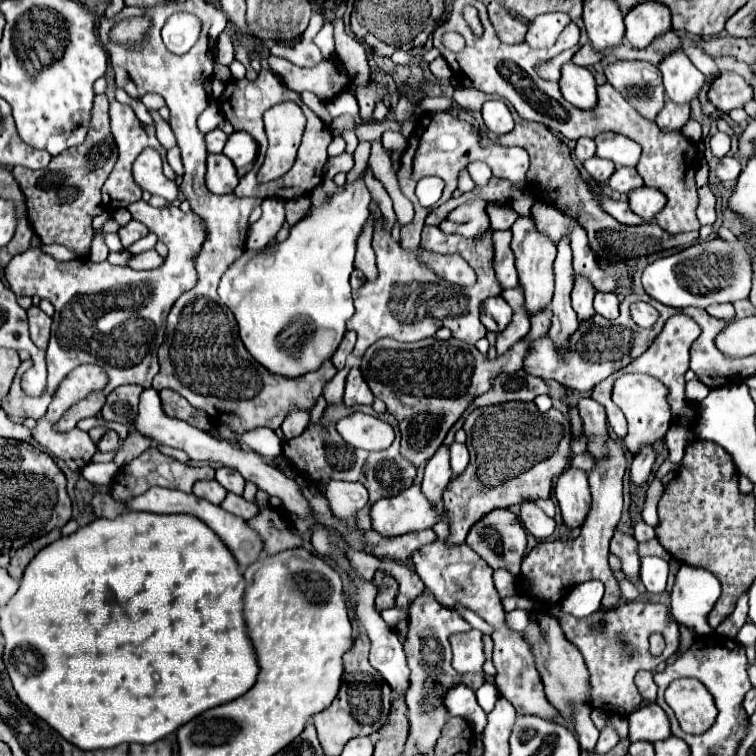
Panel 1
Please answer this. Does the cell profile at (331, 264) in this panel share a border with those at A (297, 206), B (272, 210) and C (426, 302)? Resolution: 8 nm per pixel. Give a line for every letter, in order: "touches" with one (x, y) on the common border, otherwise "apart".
A: touches (301, 218)
B: touches (259, 249)
C: touches (353, 310)

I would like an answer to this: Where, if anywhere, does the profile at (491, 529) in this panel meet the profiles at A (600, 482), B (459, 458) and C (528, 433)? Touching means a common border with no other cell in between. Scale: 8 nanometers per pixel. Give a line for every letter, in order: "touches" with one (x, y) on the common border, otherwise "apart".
A: touches (521, 565)
B: apart
C: touches (482, 517)

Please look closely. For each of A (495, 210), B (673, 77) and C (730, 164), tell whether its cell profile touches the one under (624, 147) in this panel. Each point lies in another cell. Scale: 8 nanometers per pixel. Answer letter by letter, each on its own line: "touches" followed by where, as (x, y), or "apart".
A: apart
B: apart
C: apart

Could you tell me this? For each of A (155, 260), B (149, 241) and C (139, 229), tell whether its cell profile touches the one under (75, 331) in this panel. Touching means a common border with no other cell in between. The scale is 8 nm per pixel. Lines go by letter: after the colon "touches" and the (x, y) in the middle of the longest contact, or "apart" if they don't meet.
A: touches (146, 269)
B: touches (155, 234)
C: touches (142, 223)

